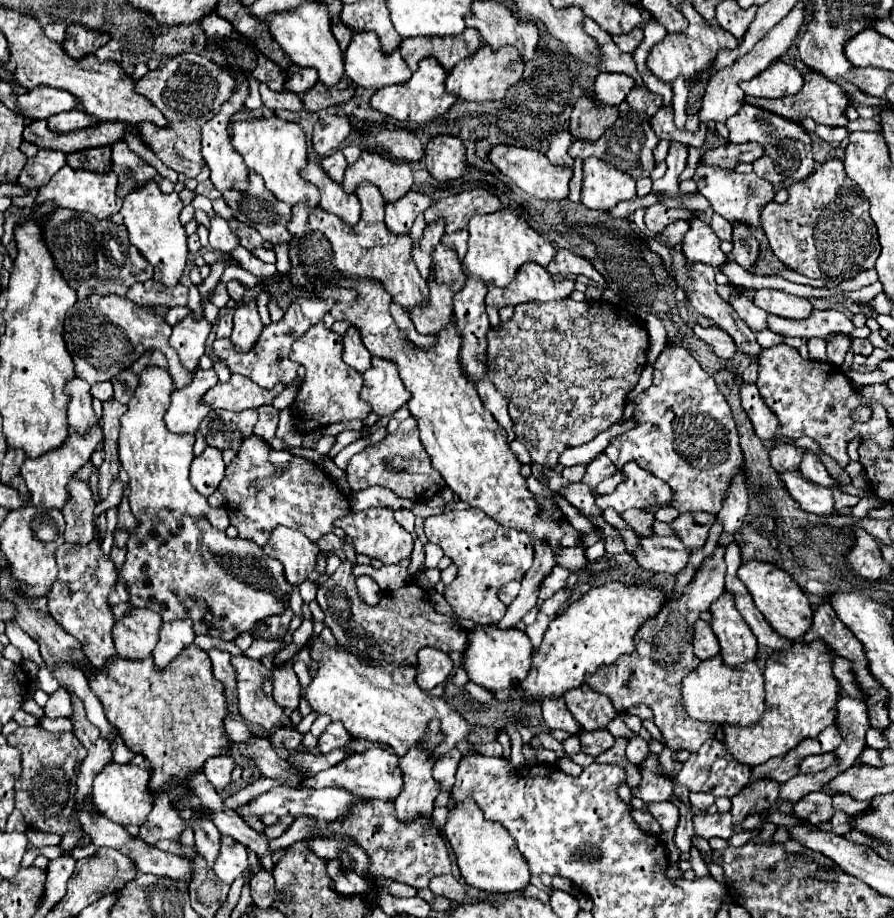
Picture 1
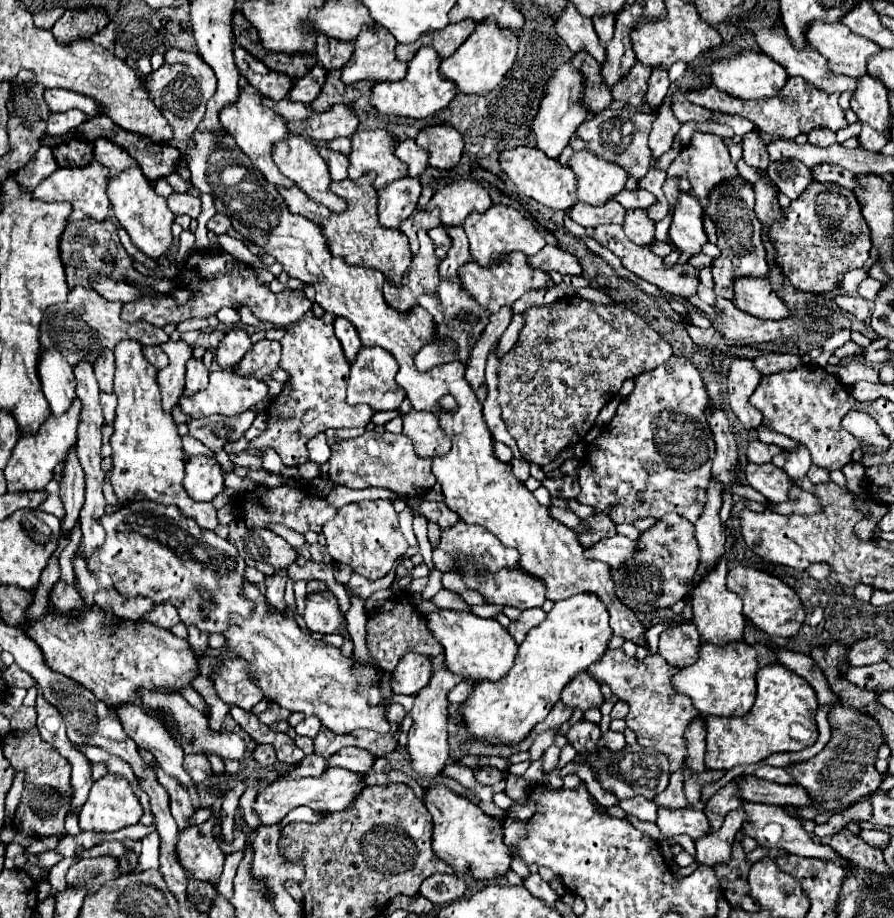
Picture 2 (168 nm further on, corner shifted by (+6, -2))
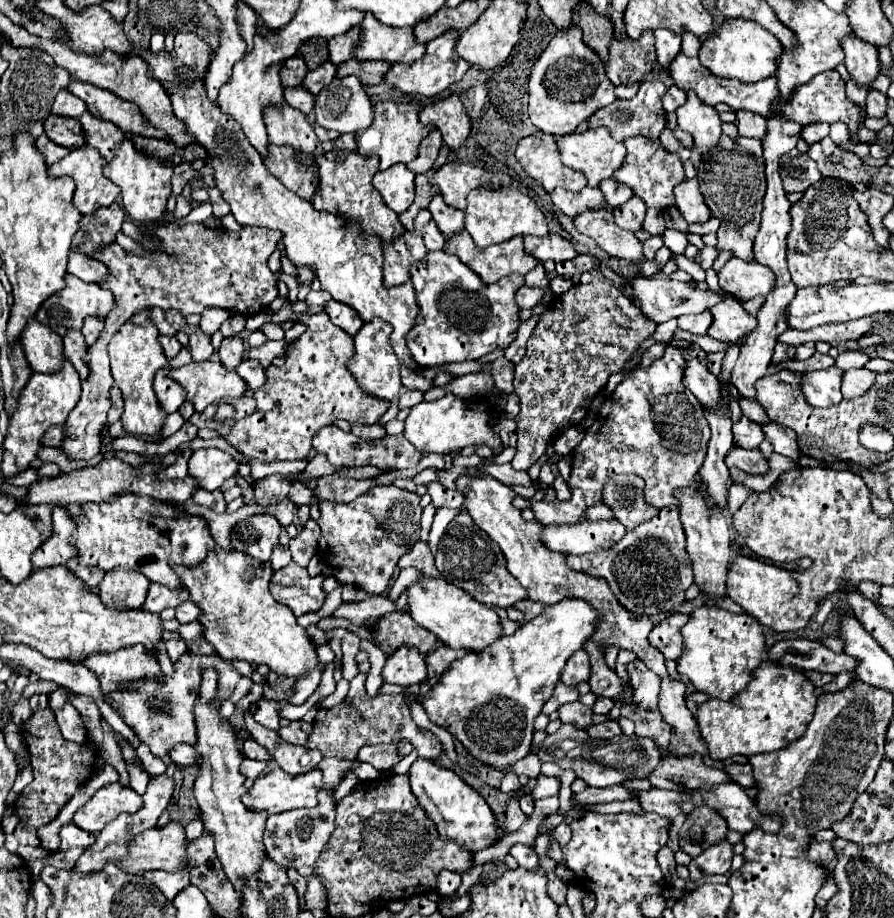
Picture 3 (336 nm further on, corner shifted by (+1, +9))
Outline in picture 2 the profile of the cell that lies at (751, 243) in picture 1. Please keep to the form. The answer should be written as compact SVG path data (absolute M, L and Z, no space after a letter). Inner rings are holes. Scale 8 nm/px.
M744 177L726 181L714 191L710 191L708 205L704 207L704 213L714 221L716 233L718 233L718 249L720 255L712 261L712 275L716 281L714 293L724 299L732 299L732 283L736 277L742 275L756 275L756 277L766 277L768 273L768 263L766 263L766 249L762 243L762 225L754 215L754 191L750 183Z

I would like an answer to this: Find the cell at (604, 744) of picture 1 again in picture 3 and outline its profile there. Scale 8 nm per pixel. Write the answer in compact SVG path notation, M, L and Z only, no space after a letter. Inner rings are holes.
M571 702L559 708L559 718L563 724L573 724L575 728L587 730L593 724L593 710L581 702Z

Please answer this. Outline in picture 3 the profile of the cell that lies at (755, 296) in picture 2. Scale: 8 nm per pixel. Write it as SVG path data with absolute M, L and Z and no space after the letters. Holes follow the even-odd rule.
M731 258L719 272L719 286L725 292L747 302L755 296L771 294L771 290L775 288L775 274L759 262Z

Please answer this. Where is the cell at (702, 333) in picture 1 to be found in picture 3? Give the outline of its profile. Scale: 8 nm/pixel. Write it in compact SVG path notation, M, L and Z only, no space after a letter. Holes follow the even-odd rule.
M709 310L693 316L679 316L679 328L689 330L691 334L707 334L711 324L713 324L713 316Z

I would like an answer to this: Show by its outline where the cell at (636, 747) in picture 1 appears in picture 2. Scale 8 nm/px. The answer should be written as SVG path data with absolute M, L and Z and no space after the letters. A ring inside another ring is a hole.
M608 731L608 733L602 733L602 739L598 741L598 749L612 749L612 751L620 751L624 749L626 741L624 741L624 735L622 733L614 733L614 731Z

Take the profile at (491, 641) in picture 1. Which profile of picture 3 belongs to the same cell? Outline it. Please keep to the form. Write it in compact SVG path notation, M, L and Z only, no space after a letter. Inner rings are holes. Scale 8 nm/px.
M423 576L419 582L411 584L407 588L409 592L409 612L417 624L431 630L445 646L453 650L467 650L467 652L483 652L489 644L501 638L503 626L499 622L497 612L491 606L479 604L467 592L461 588L455 588L455 584L449 584L445 580L435 580Z

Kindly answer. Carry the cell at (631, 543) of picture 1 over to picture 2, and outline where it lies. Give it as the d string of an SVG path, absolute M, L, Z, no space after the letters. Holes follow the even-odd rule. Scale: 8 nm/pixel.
M553 505L549 506L549 513L551 517L558 520L567 527L575 530L578 533L587 533L588 529L584 527L582 519L576 516L572 511L565 508L555 507Z

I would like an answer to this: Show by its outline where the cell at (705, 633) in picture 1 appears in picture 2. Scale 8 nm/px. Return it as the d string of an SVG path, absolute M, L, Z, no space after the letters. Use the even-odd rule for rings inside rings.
M694 623L672 625L660 633L658 653L674 667L686 667L698 659L700 635Z

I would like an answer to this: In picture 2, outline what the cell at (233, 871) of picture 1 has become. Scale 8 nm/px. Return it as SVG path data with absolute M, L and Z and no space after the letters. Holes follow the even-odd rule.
M208 819L202 825L178 833L178 861L184 871L198 881L218 883L222 875L224 855L212 837L214 823L214 819Z

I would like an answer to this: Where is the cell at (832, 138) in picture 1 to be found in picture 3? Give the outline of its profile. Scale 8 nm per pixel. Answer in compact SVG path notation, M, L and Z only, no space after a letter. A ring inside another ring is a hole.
M811 124L811 128L803 128L803 138L807 144L815 144L829 136L829 126L827 124Z

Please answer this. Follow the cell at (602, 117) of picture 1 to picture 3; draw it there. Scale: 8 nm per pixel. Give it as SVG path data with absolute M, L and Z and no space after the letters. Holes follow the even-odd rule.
M583 2L583 4L579 4L579 8L575 8L573 24L581 28L583 42L595 54L599 54L603 64L607 64L607 60L609 60L609 44L613 40L613 24L611 24L611 20L597 14L597 12L593 12L593 8L587 2Z

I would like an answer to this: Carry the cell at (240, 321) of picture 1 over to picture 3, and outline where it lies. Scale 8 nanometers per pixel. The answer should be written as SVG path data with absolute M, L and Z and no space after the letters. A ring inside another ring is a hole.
M239 336L223 338L221 348L219 348L219 358L221 358L221 362L223 362L225 368L235 370L243 362L243 354L245 354L243 338L239 338Z

